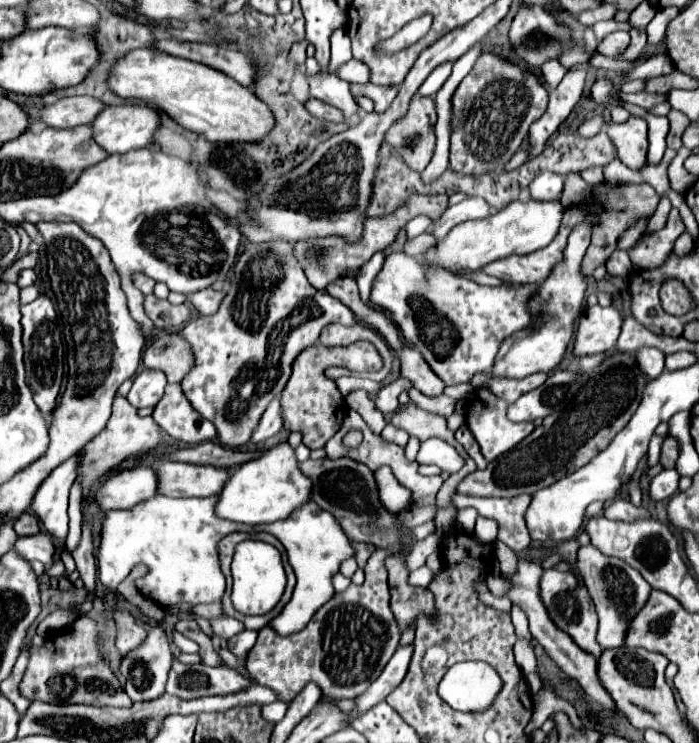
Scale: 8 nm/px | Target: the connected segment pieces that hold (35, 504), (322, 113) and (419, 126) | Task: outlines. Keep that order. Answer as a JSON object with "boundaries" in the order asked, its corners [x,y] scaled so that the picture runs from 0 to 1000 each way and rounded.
{"boundaries":[[[[110,615],[90,620],[56,653],[56,658],[44,674],[44,690],[62,701],[64,712],[79,725],[84,725],[87,734],[93,731],[96,717],[99,717],[96,672],[99,672],[99,658],[110,642],[107,631],[110,631]]],[[[445,133],[445,136],[436,139],[436,144],[442,147],[442,152],[448,152],[448,155],[456,157],[456,160],[468,160],[468,163],[479,163],[479,166],[494,163],[491,149],[482,147],[482,144],[476,144],[476,141],[471,141],[471,139],[465,139],[465,136]]],[[[597,128],[588,136],[585,152],[557,171],[551,190],[568,198],[571,209],[588,227],[605,230],[622,201],[622,163],[625,152],[619,133]]]]}

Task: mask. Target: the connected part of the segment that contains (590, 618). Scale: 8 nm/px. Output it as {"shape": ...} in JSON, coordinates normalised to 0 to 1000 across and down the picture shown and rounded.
{"shape":[[[788,766],[788,769],[780,769],[777,777],[774,777],[774,806],[788,828],[788,833],[794,836],[794,841],[800,847],[805,847],[808,852],[817,855],[817,860],[831,871],[837,873],[840,879],[845,879],[848,884],[857,884],[860,882],[860,871],[854,865],[854,822],[851,822],[851,814],[848,814],[848,806],[843,803],[840,793],[834,785],[828,785],[825,774],[823,771],[805,771],[805,769],[797,769],[797,766]]]}

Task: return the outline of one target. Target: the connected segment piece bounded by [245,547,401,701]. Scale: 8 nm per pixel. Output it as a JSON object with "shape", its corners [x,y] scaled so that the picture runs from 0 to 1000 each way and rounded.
{"shape":[[[539,736],[522,763],[522,785],[479,798],[431,852],[402,857],[385,844],[376,844],[365,871],[356,876],[356,887],[351,890],[362,917],[393,927],[405,943],[419,943],[439,917],[451,917],[462,933],[471,933],[471,938],[514,938],[545,908],[571,871],[574,847],[557,817],[559,798],[551,774],[551,750],[559,742],[562,739]]]}

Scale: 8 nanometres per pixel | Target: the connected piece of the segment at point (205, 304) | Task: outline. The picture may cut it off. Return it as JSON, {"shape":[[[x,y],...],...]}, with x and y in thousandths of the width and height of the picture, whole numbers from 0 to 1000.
{"shape":[[[290,389],[268,400],[268,405],[288,421],[288,424],[308,424],[313,419],[313,410],[325,392],[305,392],[305,389]]]}

